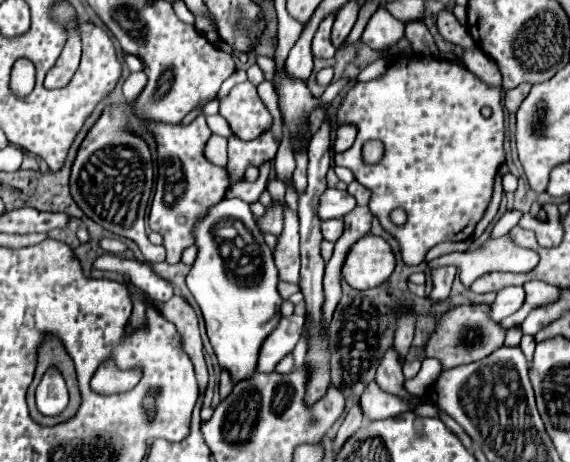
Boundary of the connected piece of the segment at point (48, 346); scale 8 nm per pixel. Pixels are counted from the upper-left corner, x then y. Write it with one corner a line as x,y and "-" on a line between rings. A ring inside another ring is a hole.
46,335
44,341
40,343
38,347
38,365
36,365
36,375
34,375
34,381
28,389
28,407
30,407
30,415
36,423
40,425
56,425
56,423
62,423
66,419
70,419
76,411
78,411
78,405
80,405
80,391
78,391
78,383
76,383
76,373
74,373
74,363
68,355
68,351
64,349
60,337
56,335
-
50,365
56,365
62,373
62,377
66,379
66,385
68,385
68,393
70,393
70,403
68,407
60,413
60,415
54,415
54,417
46,417
42,413
38,413
36,409
36,403
34,403
34,391
44,375
44,371
50,367

